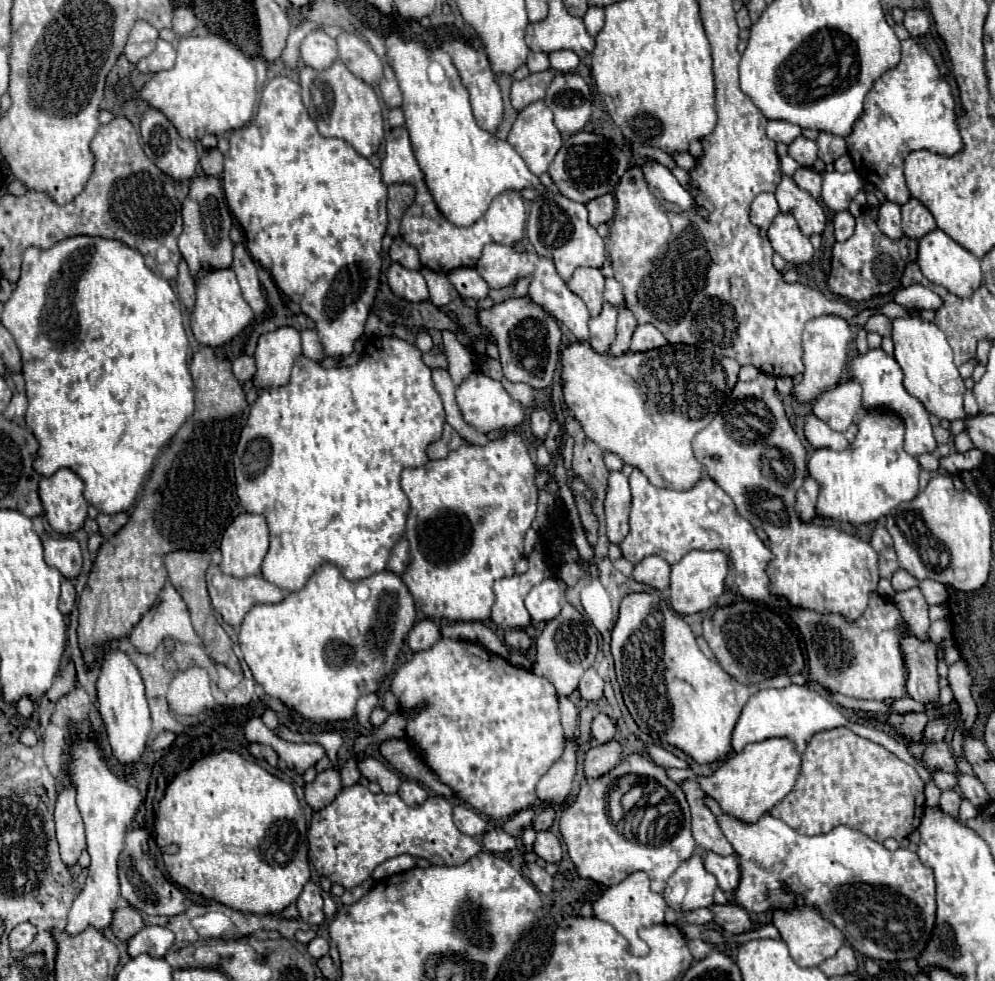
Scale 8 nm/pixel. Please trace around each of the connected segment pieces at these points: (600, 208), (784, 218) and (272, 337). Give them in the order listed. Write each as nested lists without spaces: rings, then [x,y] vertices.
[[[602,195],[602,197],[596,197],[594,201],[586,203],[586,207],[590,213],[590,225],[598,227],[602,223],[608,223],[614,217],[616,203],[614,203],[612,195]]]
[[[778,213],[768,229],[768,239],[774,247],[774,251],[778,255],[782,255],[788,263],[794,265],[804,265],[810,263],[814,249],[812,243],[806,235],[802,235],[802,231],[798,229],[798,223],[794,219],[794,215],[784,215]]]
[[[280,327],[260,335],[254,353],[258,369],[254,383],[260,389],[266,385],[284,385],[290,379],[294,357],[300,353],[300,333],[294,327]]]

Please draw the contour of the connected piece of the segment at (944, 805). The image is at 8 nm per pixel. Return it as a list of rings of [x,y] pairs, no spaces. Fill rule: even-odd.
[[[948,789],[948,791],[942,791],[942,797],[940,797],[940,809],[950,813],[950,815],[958,815],[958,807],[960,807],[960,793],[954,791],[954,789]]]

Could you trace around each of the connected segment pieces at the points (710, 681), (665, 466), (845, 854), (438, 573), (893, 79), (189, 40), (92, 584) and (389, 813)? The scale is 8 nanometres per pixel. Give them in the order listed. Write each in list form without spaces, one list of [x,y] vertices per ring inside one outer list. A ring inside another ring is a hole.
[[[630,593],[620,603],[620,615],[612,629],[610,651],[616,665],[624,703],[636,725],[660,743],[674,745],[696,763],[712,763],[730,753],[730,735],[752,689],[732,679],[718,663],[712,663],[696,643],[690,625],[658,593]]]
[[[576,343],[576,345],[570,345],[568,349],[564,349],[562,353],[562,383],[564,383],[564,403],[566,407],[570,409],[570,413],[582,423],[584,427],[584,433],[602,449],[602,451],[612,451],[616,453],[626,465],[632,465],[636,469],[640,469],[648,481],[656,487],[664,487],[664,489],[674,489],[674,491],[688,491],[692,489],[698,481],[702,481],[704,477],[708,477],[704,465],[696,459],[694,451],[692,451],[692,441],[696,437],[698,431],[702,431],[704,427],[708,427],[712,423],[712,419],[716,417],[716,413],[720,411],[720,407],[726,403],[726,399],[730,397],[736,381],[738,381],[738,371],[740,371],[740,365],[730,359],[730,357],[714,357],[714,355],[708,355],[704,351],[698,351],[694,347],[688,347],[688,345],[664,345],[660,349],[652,349],[652,351],[644,351],[644,353],[624,353],[622,357],[606,357],[606,355],[600,355],[596,353],[588,343]]]
[[[704,795],[704,803],[738,853],[742,881],[734,901],[740,907],[754,913],[790,909],[794,897],[784,893],[784,885],[806,897],[806,903],[818,907],[844,935],[860,941],[862,955],[884,963],[922,955],[934,929],[936,901],[932,869],[926,869],[914,851],[902,847],[888,851],[882,843],[870,841],[864,833],[844,825],[826,835],[808,837],[768,813],[754,823],[746,823],[724,813],[710,795]]]
[[[504,431],[502,437],[488,441],[486,445],[462,445],[460,449],[452,451],[444,459],[432,459],[422,467],[408,467],[402,471],[402,491],[410,499],[410,515],[406,523],[406,539],[410,543],[410,565],[406,573],[402,575],[402,581],[406,581],[406,587],[410,589],[414,603],[418,609],[422,609],[430,619],[446,619],[446,621],[486,621],[490,617],[490,609],[494,605],[494,593],[492,585],[496,579],[512,577],[516,563],[524,557],[524,537],[530,529],[530,523],[536,517],[536,505],[538,505],[538,487],[536,487],[536,473],[538,467],[532,461],[526,443],[522,437],[514,431]]]
[[[914,39],[902,41],[900,63],[876,79],[866,93],[864,111],[846,137],[846,145],[856,165],[856,173],[880,189],[888,201],[898,205],[904,205],[910,199],[902,173],[904,159],[910,151],[926,149],[938,151],[942,157],[952,157],[964,149],[952,87],[940,77],[932,55]]]
[[[222,35],[184,37],[178,43],[176,65],[170,71],[158,71],[142,89],[142,99],[162,109],[186,139],[198,141],[204,135],[222,135],[244,127],[256,107],[256,67],[252,57],[242,53]]]
[[[202,347],[194,353],[190,373],[196,387],[196,409],[158,457],[144,485],[144,497],[140,497],[142,501],[134,507],[128,523],[102,543],[86,589],[80,595],[78,637],[88,665],[94,663],[96,645],[128,635],[150,605],[154,605],[166,583],[162,561],[166,553],[176,549],[214,553],[226,525],[238,517],[240,505],[232,457],[250,405],[232,373],[230,359],[218,359],[212,347]],[[142,503],[146,513],[142,513]]]
[[[356,783],[338,793],[338,797],[322,811],[312,815],[310,831],[308,831],[308,857],[314,863],[316,871],[328,877],[332,883],[342,885],[344,889],[352,889],[362,881],[370,879],[370,873],[382,861],[396,855],[412,855],[424,857],[434,865],[462,865],[470,857],[474,857],[482,847],[468,835],[462,835],[452,821],[452,803],[440,795],[430,795],[422,805],[408,807],[398,795],[372,793],[368,787]]]

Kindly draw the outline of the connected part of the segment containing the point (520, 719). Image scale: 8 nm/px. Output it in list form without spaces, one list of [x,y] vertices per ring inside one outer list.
[[[442,637],[430,649],[414,653],[410,661],[398,667],[392,675],[390,691],[396,695],[400,711],[408,715],[406,737],[438,781],[448,785],[458,799],[492,819],[506,819],[536,803],[534,787],[562,755],[564,747],[558,695],[550,681],[488,653],[476,643]]]

